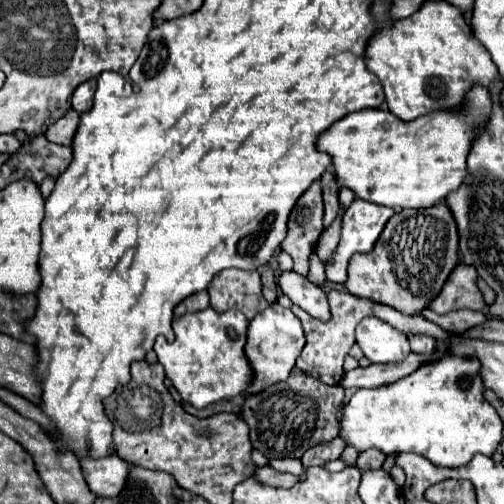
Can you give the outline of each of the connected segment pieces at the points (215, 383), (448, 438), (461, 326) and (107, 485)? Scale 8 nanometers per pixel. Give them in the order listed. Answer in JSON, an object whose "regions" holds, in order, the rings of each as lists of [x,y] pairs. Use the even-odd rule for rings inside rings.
{"regions":[[[[208,307],[204,311],[174,319],[172,327],[176,335],[174,343],[168,345],[164,337],[158,337],[154,351],[182,401],[190,401],[196,409],[202,409],[210,403],[232,399],[248,391],[254,381],[254,371],[244,353],[248,319],[240,315],[240,311],[216,313]]],[[[444,355],[438,361],[418,367],[412,375],[402,377],[396,383],[380,385],[374,389],[358,389],[348,405],[342,409],[338,437],[346,447],[354,447],[358,453],[366,449],[380,449],[382,453],[410,451],[430,459],[438,467],[462,467],[468,465],[476,453],[492,457],[498,443],[502,441],[502,419],[494,407],[482,397],[482,379],[478,375],[478,361],[454,355]]],[[[424,309],[422,315],[428,321],[432,321],[432,323],[436,323],[442,329],[448,329],[452,333],[464,333],[464,331],[480,325],[482,319],[486,319],[486,315],[482,311],[468,311],[468,309],[464,309],[464,311],[450,311],[446,315],[438,315],[432,309]]],[[[116,453],[102,459],[82,459],[80,465],[90,491],[102,497],[118,497],[120,491],[126,487],[128,473],[132,467]]]]}

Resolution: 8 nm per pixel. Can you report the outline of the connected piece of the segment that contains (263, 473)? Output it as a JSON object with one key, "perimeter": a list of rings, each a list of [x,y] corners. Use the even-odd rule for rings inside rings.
{"perimeter":[[[272,465],[256,467],[254,477],[260,479],[262,485],[270,485],[270,487],[294,487],[298,481],[298,477],[294,477],[290,473],[278,473]]]}

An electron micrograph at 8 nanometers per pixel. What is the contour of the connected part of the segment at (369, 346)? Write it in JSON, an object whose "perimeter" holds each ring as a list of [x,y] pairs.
{"perimeter":[[[376,317],[360,321],[356,343],[372,363],[398,363],[410,355],[408,337]]]}

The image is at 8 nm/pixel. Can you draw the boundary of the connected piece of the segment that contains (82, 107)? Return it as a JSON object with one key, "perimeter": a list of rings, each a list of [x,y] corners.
{"perimeter":[[[88,79],[86,83],[78,85],[74,95],[72,95],[72,107],[78,113],[88,111],[92,107],[92,101],[94,101],[94,91],[96,91],[96,79]]]}

